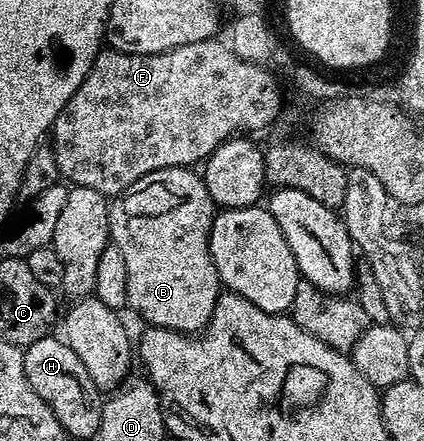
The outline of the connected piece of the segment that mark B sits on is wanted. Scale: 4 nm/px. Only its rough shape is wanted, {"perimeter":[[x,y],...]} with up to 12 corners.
{"perimeter":[[203,176],[111,198],[127,308],[189,335],[222,292]]}

